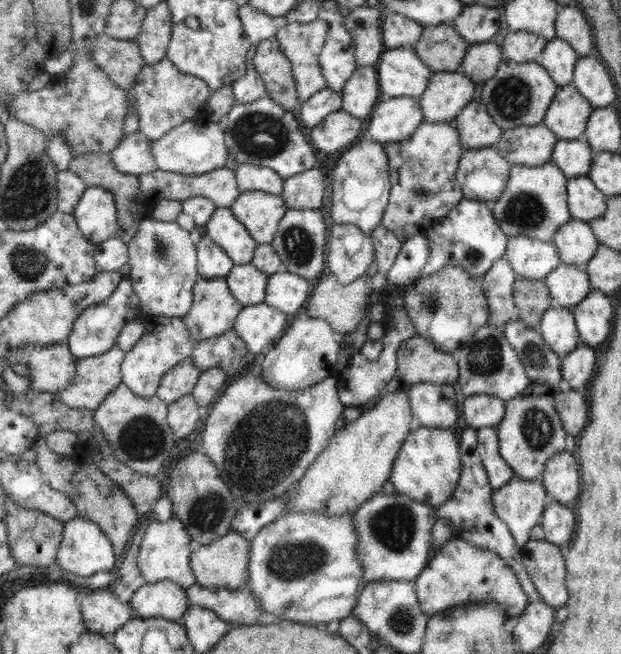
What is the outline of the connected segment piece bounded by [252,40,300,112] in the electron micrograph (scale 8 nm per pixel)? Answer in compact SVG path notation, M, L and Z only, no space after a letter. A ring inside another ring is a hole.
M276 40L264 43L254 53L252 64L264 80L266 96L275 100L287 111L297 111L300 106L291 62L286 58Z

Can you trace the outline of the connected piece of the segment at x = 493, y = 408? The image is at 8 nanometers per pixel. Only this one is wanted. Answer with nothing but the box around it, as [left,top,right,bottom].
[462,394,505,432]

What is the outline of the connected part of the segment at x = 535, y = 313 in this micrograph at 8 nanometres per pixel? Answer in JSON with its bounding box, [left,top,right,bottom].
[514,277,555,330]

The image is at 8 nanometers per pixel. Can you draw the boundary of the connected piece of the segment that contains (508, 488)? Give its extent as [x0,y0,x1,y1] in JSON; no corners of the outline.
[492,475,548,548]

